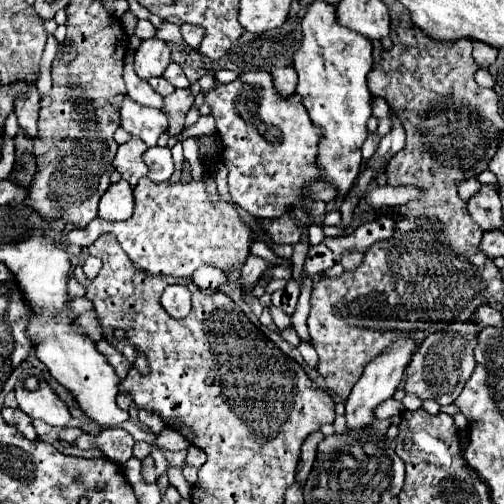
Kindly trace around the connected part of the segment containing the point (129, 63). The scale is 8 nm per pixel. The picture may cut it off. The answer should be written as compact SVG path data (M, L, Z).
M129 48L127 56L125 56L125 64L123 64L123 78L127 84L127 96L133 98L135 102L143 104L143 106L155 106L161 108L161 96L147 84L143 82L135 70L133 70L133 48Z

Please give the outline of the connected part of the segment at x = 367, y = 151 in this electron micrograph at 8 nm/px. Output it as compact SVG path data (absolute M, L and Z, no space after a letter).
M373 132L373 134L367 136L367 140L365 140L365 144L363 144L363 160L365 160L365 162L371 160L373 152L375 152L377 146L379 146L379 140L381 140L381 136L379 136L377 132Z

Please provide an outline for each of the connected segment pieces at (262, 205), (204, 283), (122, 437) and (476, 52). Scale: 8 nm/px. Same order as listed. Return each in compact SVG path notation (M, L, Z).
M207 72L197 82L205 92L205 104L211 108L211 114L217 120L217 132L225 146L225 164L229 172L229 192L233 202L257 218L279 218L293 206L297 192L307 182L319 180L319 170L315 166L319 130L307 118L307 110L301 102L303 98L299 98L297 92L291 96L279 94L269 72L245 72L229 84L217 82L215 76Z
M203 266L199 268L193 276L193 282L199 286L199 288L219 288L223 286L229 278L225 276L225 272L221 272L219 268L213 268L213 266Z
M107 428L99 434L81 434L77 438L77 446L81 450L101 450L117 464L125 464L133 456L133 444L135 440L123 428Z
M473 40L473 58L477 60L479 66L489 66L495 62L497 58L497 48L495 46L489 46L485 42L479 42L479 40Z

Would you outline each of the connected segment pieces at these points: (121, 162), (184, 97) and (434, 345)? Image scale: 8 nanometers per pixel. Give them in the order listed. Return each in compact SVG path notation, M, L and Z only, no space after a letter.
M131 138L129 142L121 144L115 154L115 170L121 172L121 178L135 186L143 176L147 176L147 166L143 162L143 152L147 144L139 138Z
M189 88L187 90L175 90L173 94L163 98L163 112L167 112L170 136L181 133L185 114L189 112L191 106L193 106L193 96L191 96Z
M453 322L449 328L429 334L405 368L405 392L415 394L421 400L437 400L441 406L451 404L473 374L475 360L471 348L475 348L477 334L479 330L473 322Z

